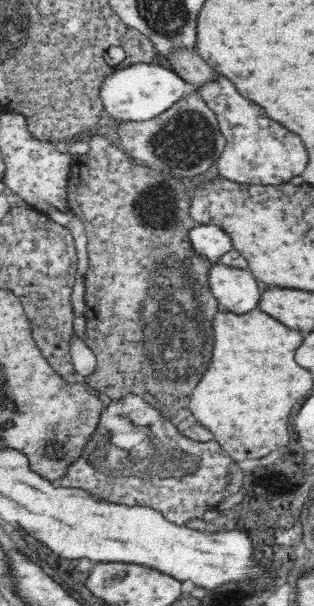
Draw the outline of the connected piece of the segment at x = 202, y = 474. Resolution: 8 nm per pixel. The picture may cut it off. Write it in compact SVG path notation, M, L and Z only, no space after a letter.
M130 393L122 399L112 400L105 407L98 428L84 447L82 455L68 465L68 471L58 485L83 489L111 502L150 506L168 521L182 525L191 519L202 518L206 511L215 508L222 499L236 493L227 490L230 467L233 464L230 454L215 439L195 441L182 435L174 424L162 417L158 409L146 403L143 397Z

